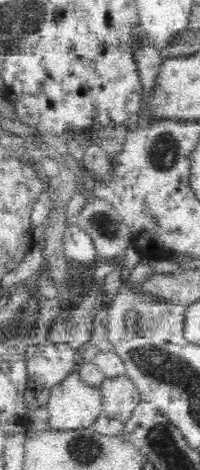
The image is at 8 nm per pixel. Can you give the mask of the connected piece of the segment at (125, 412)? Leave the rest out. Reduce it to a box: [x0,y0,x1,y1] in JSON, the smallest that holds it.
[99,376,141,423]

